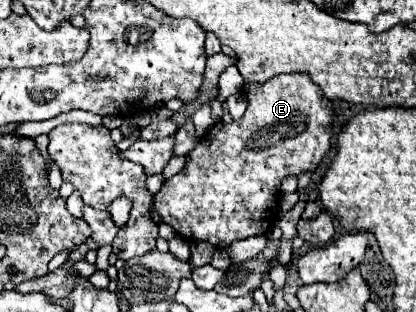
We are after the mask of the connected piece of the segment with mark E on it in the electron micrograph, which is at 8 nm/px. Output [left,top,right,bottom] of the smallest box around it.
[154,74,332,248]

